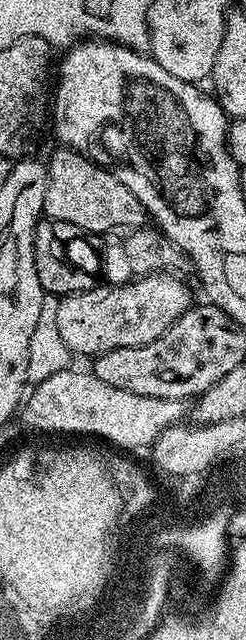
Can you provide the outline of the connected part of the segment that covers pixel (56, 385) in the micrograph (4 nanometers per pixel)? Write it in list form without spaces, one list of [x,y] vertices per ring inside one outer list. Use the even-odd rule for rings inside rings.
[[[69,368],[35,383],[23,399],[24,422],[32,430],[53,430],[56,434],[97,434],[121,451],[151,447],[160,434],[177,425],[184,414],[185,403],[179,398],[138,396],[110,388],[87,369]]]

